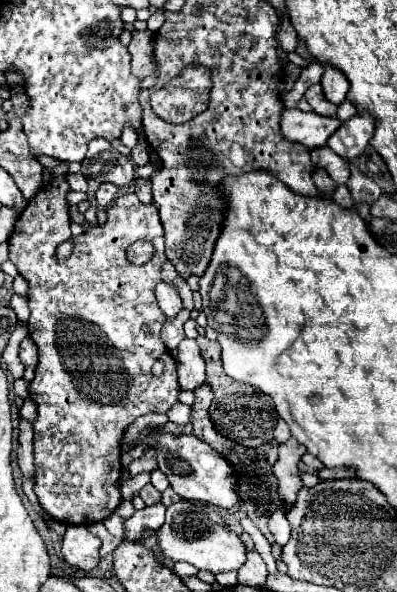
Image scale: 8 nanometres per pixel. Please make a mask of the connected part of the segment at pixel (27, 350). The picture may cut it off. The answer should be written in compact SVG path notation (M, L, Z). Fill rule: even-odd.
M25 336L23 342L21 342L19 360L21 360L25 366L37 366L37 358L39 358L39 354L37 354L35 342L33 342L29 336Z

